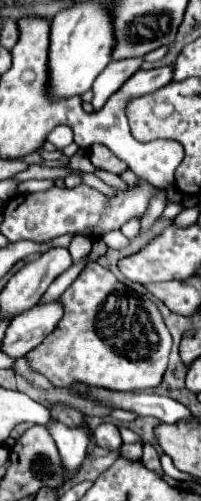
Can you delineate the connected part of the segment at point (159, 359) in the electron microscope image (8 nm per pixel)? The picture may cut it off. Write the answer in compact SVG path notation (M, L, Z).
M88 263L58 303L64 309L62 319L38 347L26 353L32 371L42 373L56 387L74 381L112 391L142 391L160 385L172 335L152 299L128 289L100 263Z

